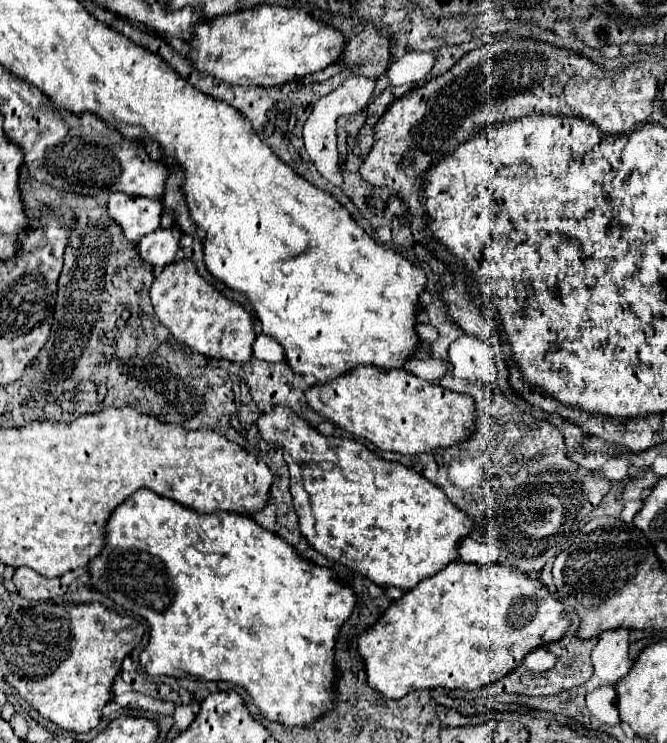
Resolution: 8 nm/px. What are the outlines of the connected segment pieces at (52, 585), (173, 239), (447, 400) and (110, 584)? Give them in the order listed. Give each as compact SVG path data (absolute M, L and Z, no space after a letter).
M29 567L15 569L13 583L15 583L21 597L35 599L35 601L53 601L53 599L65 595L65 591L67 591L67 587L61 583L59 577L49 579L49 577L35 573Z
M177 227L171 229L157 229L145 237L141 237L137 251L143 261L151 263L153 271L161 271L165 265L173 263L173 257L179 249L181 231Z
M357 365L357 369L349 369L349 373L343 373L333 381L309 387L305 391L305 401L321 417L329 419L347 433L363 437L379 449L397 451L405 455L415 455L437 447L449 447L469 437L469 429L475 425L475 405L469 395L449 391L437 383L429 383L417 375L407 373L405 369L377 369L375 365Z
M139 489L137 493L133 493L133 497L129 497L127 503L129 503L129 507L127 505L117 507L111 513L111 517L107 519L105 545L103 545L101 553L93 561L89 561L89 577L91 577L91 585L95 587L95 591L99 591L101 595L115 601L123 611L129 611L131 615L139 615L147 621L147 625L151 629L149 631L151 637L139 655L143 671L153 677L155 675L171 675L171 677L195 677L201 681L229 681L233 685L243 687L253 697L253 703L257 705L257 709L261 711L263 717L267 717L269 721L277 721L285 727L309 725L317 717L325 715L333 707L333 645L335 645L335 637L337 637L341 623L353 611L355 593L347 585L339 583L337 575L331 569L325 569L325 567L305 561L303 557L299 557L295 553L295 549L285 539L263 529L249 515L225 513L225 511L197 513L189 507L179 505L177 501L169 501L169 499L161 497L149 489Z

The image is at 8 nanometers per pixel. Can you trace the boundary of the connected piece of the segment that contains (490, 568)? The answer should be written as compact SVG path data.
M453 561L453 563L445 565L441 571L437 571L433 577L423 579L413 591L409 589L399 601L393 601L393 605L389 605L389 611L385 611L385 617L381 617L381 621L377 621L377 625L373 625L373 629L367 629L363 633L363 637L361 637L361 641L357 641L357 643L359 643L359 653L361 653L363 661L365 661L365 673L367 673L369 687L377 689L385 699L401 699L413 689L445 687L445 689L467 689L469 691L469 689L479 689L479 687L491 685L493 681L505 677L511 669L515 669L531 649L537 649L537 647L541 647L545 643L561 639L569 625L571 625L571 621L565 615L563 605L549 595L547 587L539 579L531 581L525 573L511 571L505 565L475 565L475 563Z

